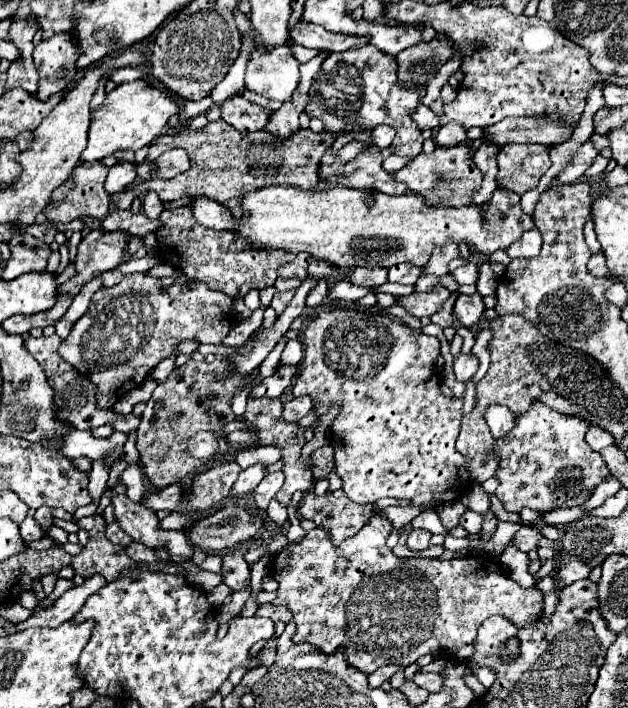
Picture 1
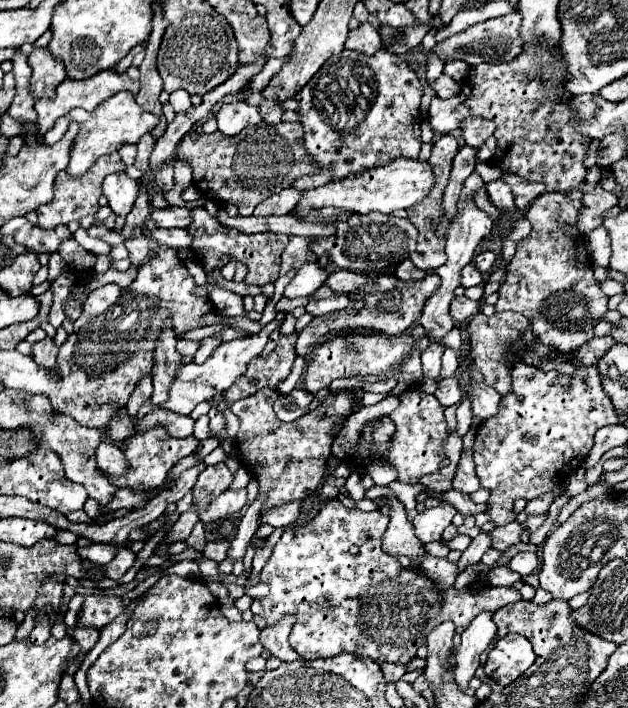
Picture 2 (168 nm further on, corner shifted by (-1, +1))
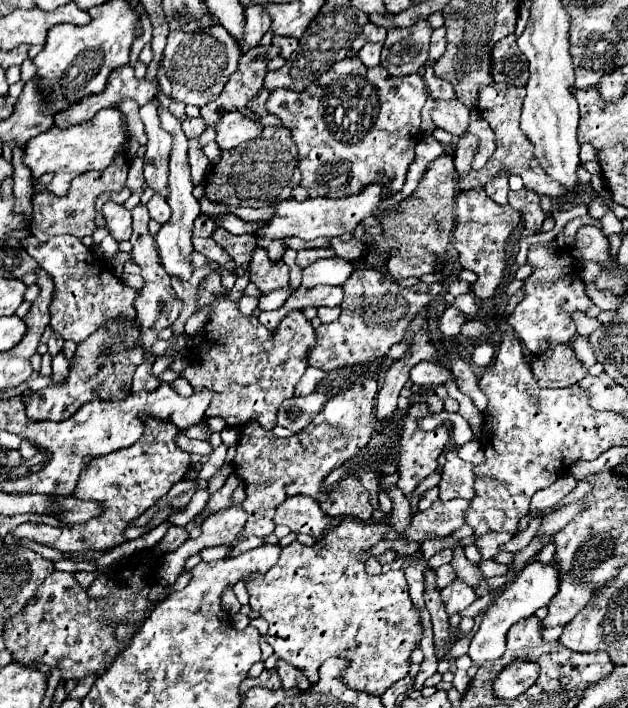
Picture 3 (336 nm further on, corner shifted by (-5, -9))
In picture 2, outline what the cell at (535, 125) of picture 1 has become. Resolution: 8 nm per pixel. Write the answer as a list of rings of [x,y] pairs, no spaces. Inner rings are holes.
[[[472,119],[464,121],[462,131],[464,131],[464,141],[474,149],[480,149],[484,141],[494,135],[494,123],[488,119]]]

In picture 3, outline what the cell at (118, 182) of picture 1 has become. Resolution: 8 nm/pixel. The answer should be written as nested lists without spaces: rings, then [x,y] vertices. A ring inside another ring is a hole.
[[[108,201],[102,209],[102,215],[106,219],[106,227],[110,231],[110,235],[120,243],[120,241],[128,241],[132,235],[132,215],[124,205],[112,203]]]

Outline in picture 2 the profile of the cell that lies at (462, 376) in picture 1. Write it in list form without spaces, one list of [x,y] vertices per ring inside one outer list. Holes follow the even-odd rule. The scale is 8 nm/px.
[[[440,379],[434,395],[444,407],[448,407],[448,405],[454,405],[462,399],[462,387],[460,387],[458,379]]]

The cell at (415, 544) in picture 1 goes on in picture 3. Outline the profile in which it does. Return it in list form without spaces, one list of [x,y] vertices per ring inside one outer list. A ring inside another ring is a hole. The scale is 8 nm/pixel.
[[[466,499],[434,501],[426,511],[418,511],[412,517],[410,527],[404,531],[404,537],[412,541],[448,537],[454,529],[464,525],[464,507],[468,507]]]

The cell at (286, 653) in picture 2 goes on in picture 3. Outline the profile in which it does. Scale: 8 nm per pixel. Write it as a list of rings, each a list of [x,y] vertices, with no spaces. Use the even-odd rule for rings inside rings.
[[[280,661],[278,663],[278,675],[280,675],[280,683],[282,683],[282,689],[310,689],[310,681],[306,679],[306,675],[300,671],[300,669],[294,669],[292,665]]]

